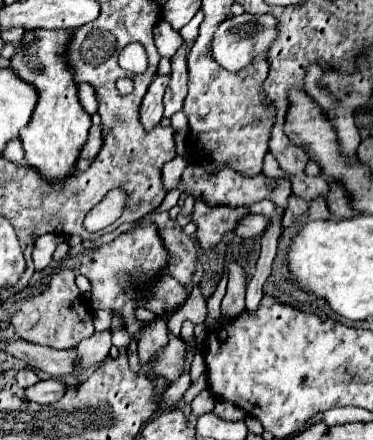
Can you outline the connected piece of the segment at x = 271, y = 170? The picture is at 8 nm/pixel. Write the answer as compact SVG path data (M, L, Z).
M267 153L263 160L263 167L262 172L271 178L286 178L289 180L289 176L287 174L283 173L281 168L279 168L279 164L277 160L275 160L275 157L271 153Z

